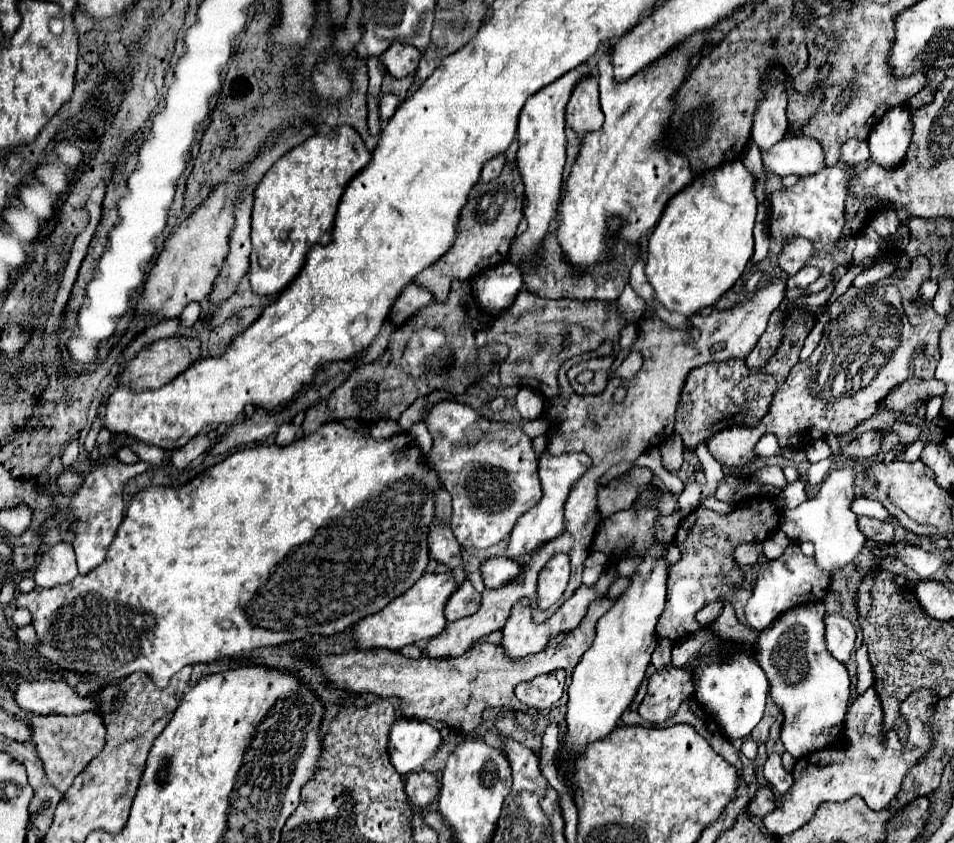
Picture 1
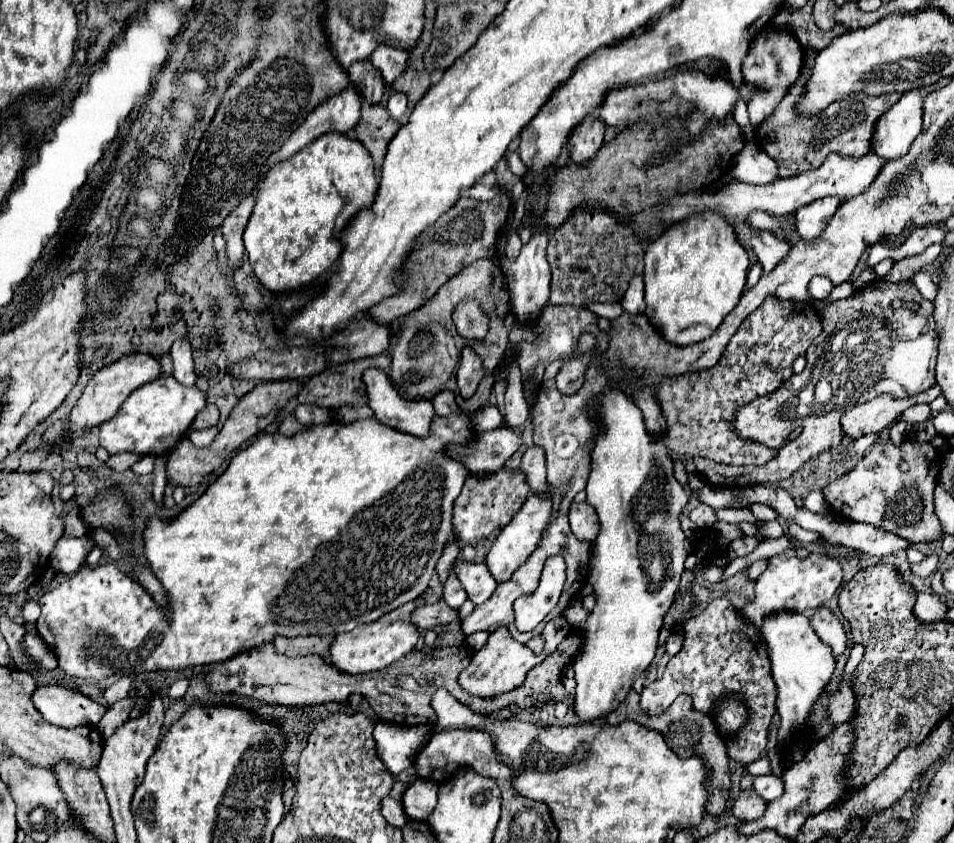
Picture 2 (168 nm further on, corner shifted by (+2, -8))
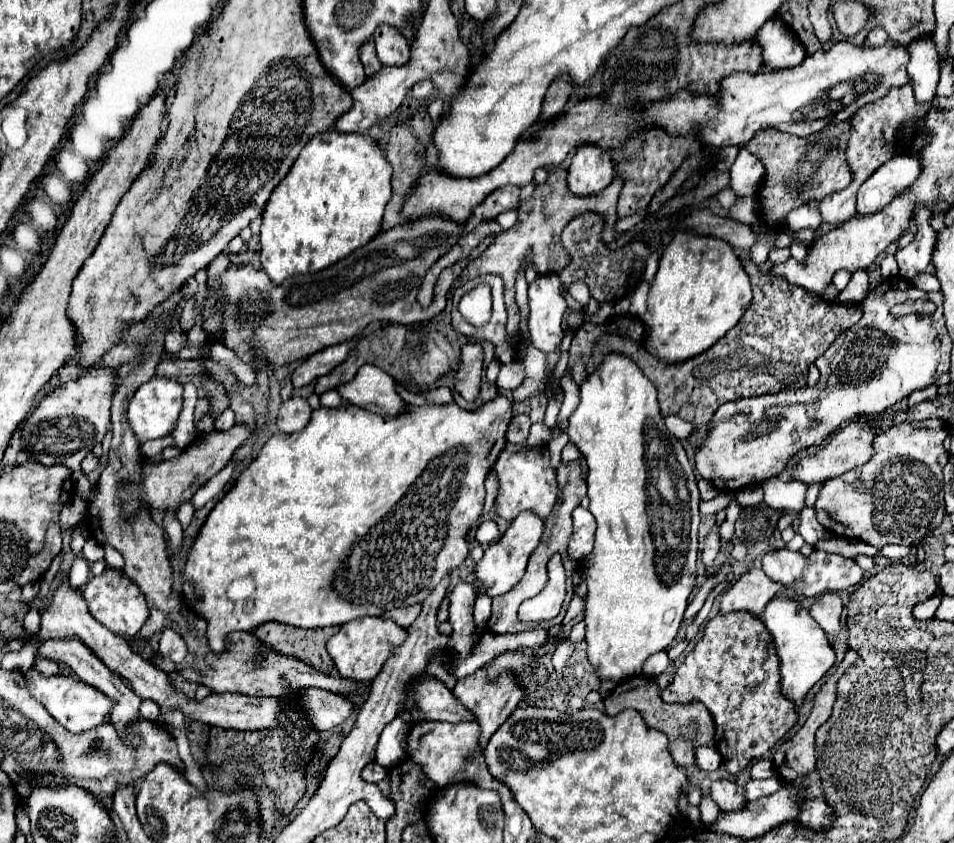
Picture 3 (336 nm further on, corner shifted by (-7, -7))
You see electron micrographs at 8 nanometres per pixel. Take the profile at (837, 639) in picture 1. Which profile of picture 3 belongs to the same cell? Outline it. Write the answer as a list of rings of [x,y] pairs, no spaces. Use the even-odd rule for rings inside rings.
[[[827,592],[815,600],[815,604],[811,606],[811,616],[825,630],[827,636],[835,638],[841,632],[841,624],[839,624],[841,610],[843,610],[843,604],[839,594]]]

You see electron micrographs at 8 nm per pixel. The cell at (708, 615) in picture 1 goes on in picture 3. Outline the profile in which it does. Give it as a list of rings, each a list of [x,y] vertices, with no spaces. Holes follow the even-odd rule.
[[[731,612],[731,614],[717,614],[711,618],[703,630],[701,640],[695,648],[685,656],[683,664],[677,668],[673,682],[661,692],[663,702],[689,702],[699,700],[707,706],[707,710],[715,718],[715,748],[723,756],[725,768],[739,776],[753,760],[759,760],[767,754],[777,740],[785,736],[787,730],[793,728],[797,722],[795,704],[781,694],[779,684],[779,658],[775,652],[773,638],[761,618],[747,614],[747,612]]]

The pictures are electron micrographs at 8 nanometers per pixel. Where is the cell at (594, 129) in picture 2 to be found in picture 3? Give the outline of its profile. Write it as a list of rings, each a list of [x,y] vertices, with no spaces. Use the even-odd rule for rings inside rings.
[[[583,144],[575,150],[569,166],[569,188],[577,196],[601,192],[615,176],[615,168],[607,152],[599,146]]]

